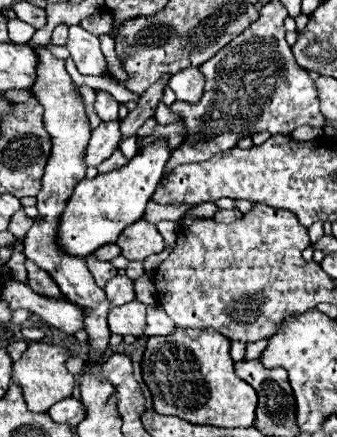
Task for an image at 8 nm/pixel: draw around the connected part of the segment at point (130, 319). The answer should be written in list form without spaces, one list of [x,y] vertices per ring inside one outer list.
[[[131,301],[121,307],[113,307],[109,311],[109,329],[117,335],[133,335],[143,337],[145,331],[145,303]]]

